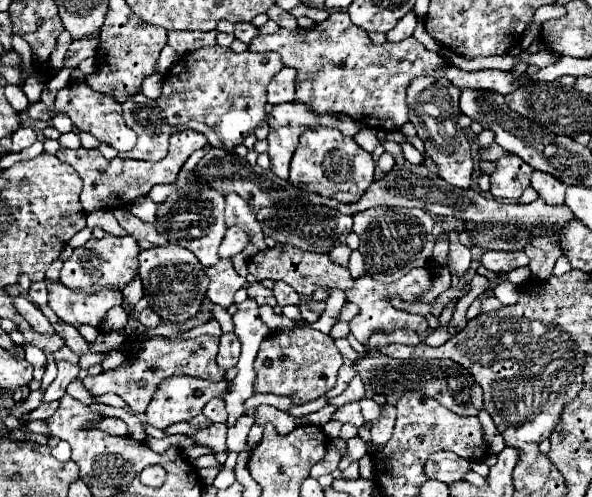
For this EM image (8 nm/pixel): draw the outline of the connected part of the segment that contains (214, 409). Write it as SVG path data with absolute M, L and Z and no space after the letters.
M211 400L205 404L203 414L211 420L211 422L227 422L227 412L225 412L225 404L223 400Z

